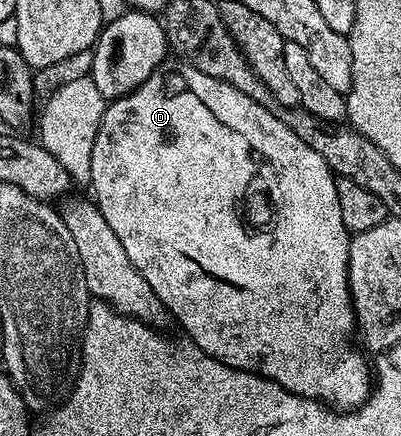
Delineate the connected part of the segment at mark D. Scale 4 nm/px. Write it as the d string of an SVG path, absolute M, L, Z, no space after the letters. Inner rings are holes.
M169 64L160 65L141 86L125 97L106 104L101 126L95 135L94 150L91 151L91 189L98 211L103 219L107 219L111 231L115 231L119 243L123 243L123 251L127 251L127 259L131 259L135 271L147 279L157 298L165 304L170 318L185 328L196 348L232 369L269 377L301 397L309 397L341 411L356 410L358 405L369 400L371 365L365 362L366 354L349 342L349 336L353 337L355 333L348 283L351 234L347 227L343 227L343 215L339 212L337 177L323 155L319 155L319 151L311 151L311 147L307 147L307 143L303 143L287 123L280 121L276 113L255 103L255 99L243 95L243 91L219 79L211 79L211 75L203 75L203 71L193 65Z

